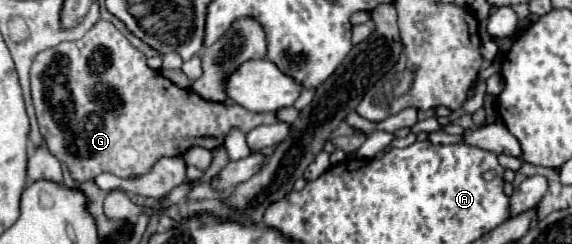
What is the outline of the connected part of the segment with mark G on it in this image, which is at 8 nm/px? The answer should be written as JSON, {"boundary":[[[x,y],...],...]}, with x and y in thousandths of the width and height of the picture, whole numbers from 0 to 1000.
{"boundary":[[[171,82],[161,123],[133,172],[105,172],[101,189],[70,213],[52,287],[52,352],[70,549],[87,623],[122,689],[126,730],[136,746],[168,730],[178,705],[210,730],[255,713],[280,639],[322,631],[332,598],[357,598],[364,615],[381,607],[392,590],[392,557],[406,516],[430,549],[455,508],[483,500],[476,459],[434,459],[416,426],[392,434],[357,410],[329,361],[311,361],[280,295],[262,287],[255,270],[255,230],[185,82]]]}

